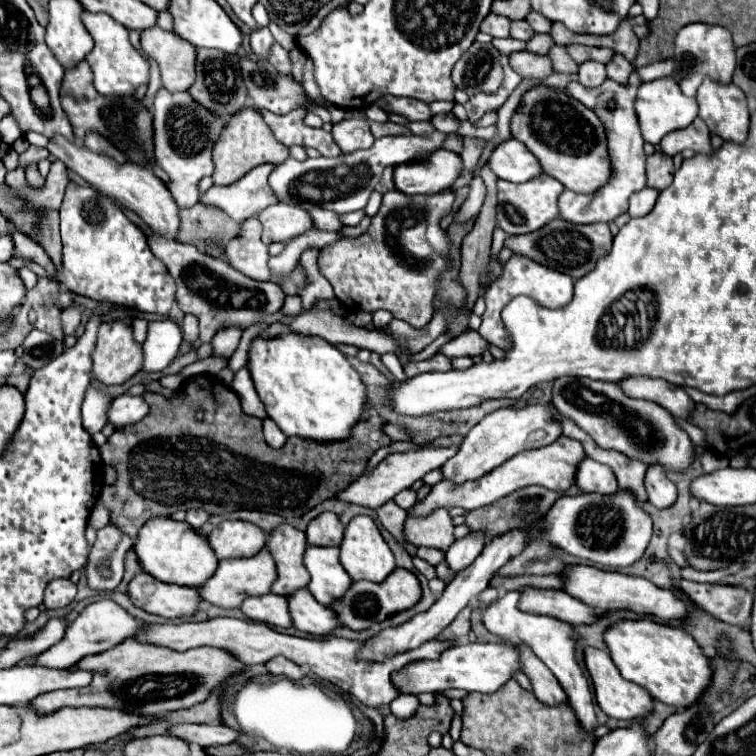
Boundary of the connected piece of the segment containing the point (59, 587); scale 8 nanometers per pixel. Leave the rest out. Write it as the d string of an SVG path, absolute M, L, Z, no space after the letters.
M53 579L51 583L47 583L43 603L47 609L59 609L69 605L75 599L75 593L77 587L69 579Z

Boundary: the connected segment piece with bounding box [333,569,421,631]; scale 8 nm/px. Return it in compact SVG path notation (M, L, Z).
M395 569L383 583L355 581L351 589L345 593L345 597L333 605L333 611L343 621L345 627L361 631L361 629L369 629L377 621L385 621L395 613L411 609L415 603L419 603L419 595L421 595L419 579L407 569Z

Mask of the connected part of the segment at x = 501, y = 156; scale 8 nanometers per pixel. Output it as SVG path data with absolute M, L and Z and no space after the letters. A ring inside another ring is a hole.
M517 139L499 143L489 157L489 165L495 175L499 175L499 179L511 183L525 183L539 177L539 173L543 175L543 169L539 167L535 155L531 155L531 151L527 151L527 147L523 147L523 143Z

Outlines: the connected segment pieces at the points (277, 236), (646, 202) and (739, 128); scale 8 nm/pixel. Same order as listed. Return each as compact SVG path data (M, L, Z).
M275 203L259 213L259 221L263 223L263 243L271 245L271 241L291 241L309 229L313 229L313 219L307 211L295 205Z
M645 187L645 189L637 191L635 195L631 195L629 211L627 213L631 217L643 217L643 215L647 215L655 207L657 195L659 195L659 191L655 191L653 187Z
M703 79L697 91L699 117L707 123L711 133L717 133L721 139L731 139L735 143L743 143L749 129L749 109L743 91L733 83L715 83L713 79Z

